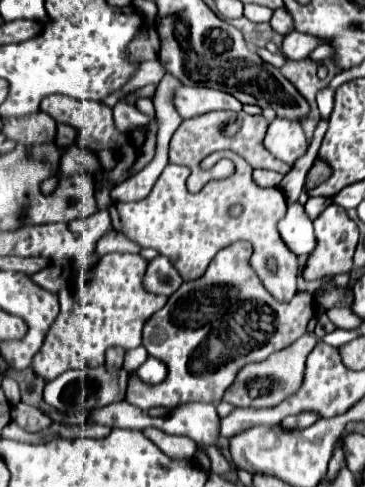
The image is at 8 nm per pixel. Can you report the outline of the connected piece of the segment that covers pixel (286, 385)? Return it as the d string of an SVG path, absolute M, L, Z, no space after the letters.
M305 334L289 348L283 348L281 352L275 352L273 356L269 356L269 360L247 364L237 374L237 382L227 388L223 400L231 402L233 406L251 406L251 408L269 408L287 400L297 392L297 388L301 388L303 374L305 374L305 358L315 348L315 344L317 344L317 338L311 334Z

